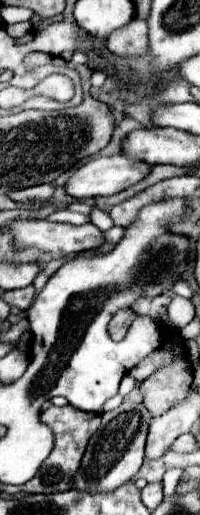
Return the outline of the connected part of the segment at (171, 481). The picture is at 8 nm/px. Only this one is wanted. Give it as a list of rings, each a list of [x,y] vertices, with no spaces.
[[[173,467],[173,469],[165,471],[165,477],[163,477],[163,492],[165,496],[175,494],[181,473],[183,473],[181,467]]]

